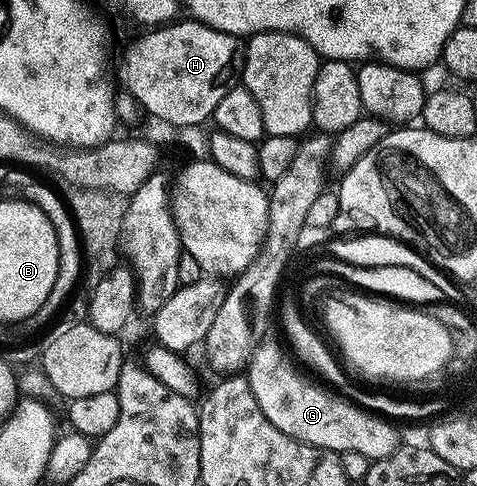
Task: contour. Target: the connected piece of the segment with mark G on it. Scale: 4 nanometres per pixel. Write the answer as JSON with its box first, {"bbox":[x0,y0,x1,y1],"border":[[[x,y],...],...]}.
{"bbox":[245,337,401,462],"border":[[[271,337],[264,341],[256,340],[245,366],[253,399],[257,399],[257,407],[261,407],[265,419],[269,419],[277,431],[318,449],[328,449],[337,454],[356,452],[367,456],[370,462],[385,459],[385,455],[397,448],[401,438],[395,434],[396,426],[388,418],[362,409],[342,392],[312,379],[292,360],[284,342],[279,341]]]}

